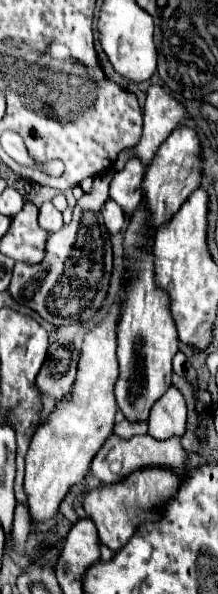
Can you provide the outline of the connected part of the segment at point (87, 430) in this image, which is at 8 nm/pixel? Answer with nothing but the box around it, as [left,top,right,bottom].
[26,305,118,525]

